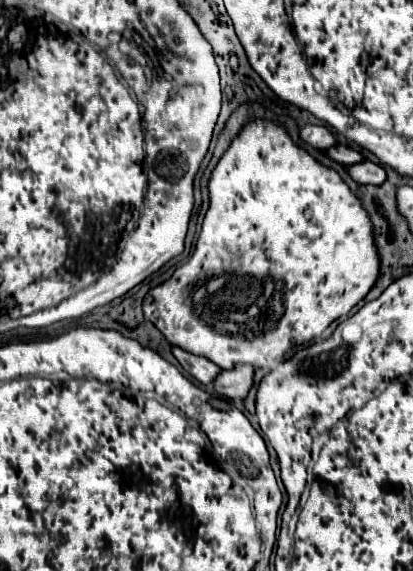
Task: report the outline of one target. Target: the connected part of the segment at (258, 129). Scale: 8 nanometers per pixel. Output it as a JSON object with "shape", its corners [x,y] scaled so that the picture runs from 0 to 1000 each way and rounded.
{"shape":[[[613,212],[584,226],[584,233],[564,243],[559,257],[540,268],[535,282],[525,285],[511,317],[506,317],[506,335],[511,335],[511,359],[506,370],[492,384],[492,401],[477,419],[477,440],[448,461],[433,468],[419,485],[380,503],[370,503],[351,524],[346,524],[346,548],[351,559],[361,559],[400,590],[414,604],[433,604],[448,615],[467,615],[521,639],[540,646],[559,646],[569,636],[603,636],[613,643],[651,643],[666,629],[690,625],[690,618],[758,590],[772,590],[811,559],[840,552],[850,538],[860,538],[884,513],[903,503],[918,482],[918,454],[913,454],[913,436],[903,426],[903,398],[893,391],[893,380],[864,345],[845,335],[845,327],[826,317],[826,310],[797,296],[768,285],[748,268],[724,261],[705,240],[690,233],[685,222],[671,222],[651,212]]]}

